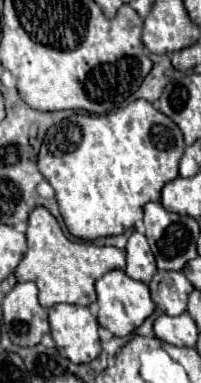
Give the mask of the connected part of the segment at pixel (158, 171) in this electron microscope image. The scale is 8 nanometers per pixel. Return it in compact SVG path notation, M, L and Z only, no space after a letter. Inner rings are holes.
M138 99L128 107L108 115L76 113L46 131L38 153L38 169L44 179L54 187L60 215L70 235L94 241L98 237L120 235L134 227L142 219L142 209L148 201L160 201L162 187L178 177L178 163L184 155L184 139L178 125L164 113L152 107L152 103Z

